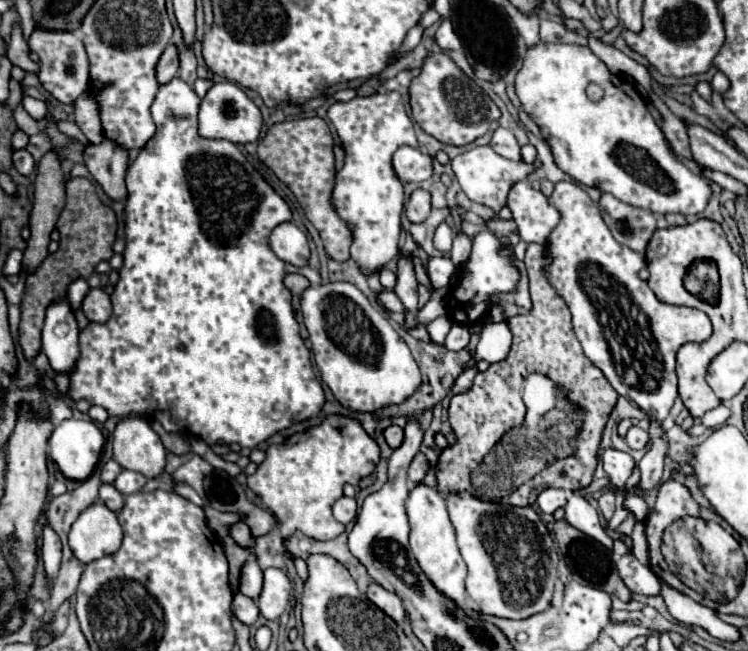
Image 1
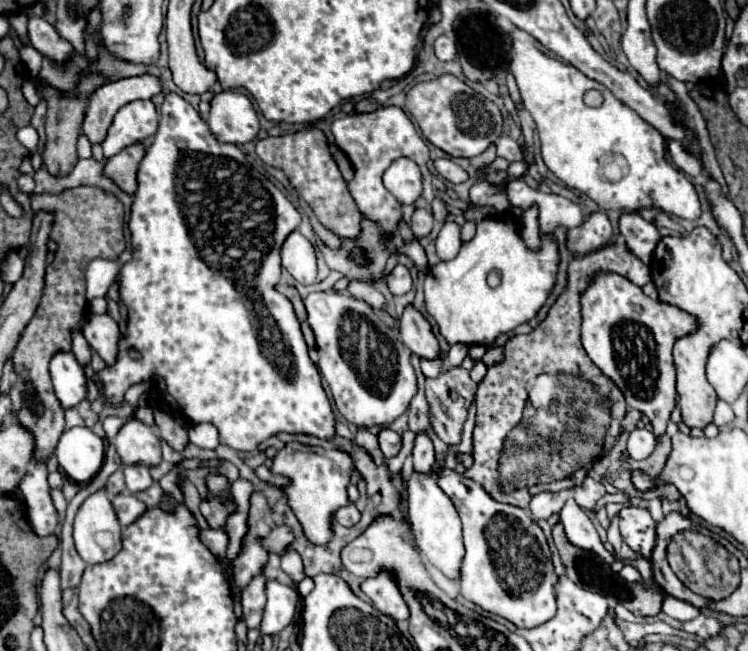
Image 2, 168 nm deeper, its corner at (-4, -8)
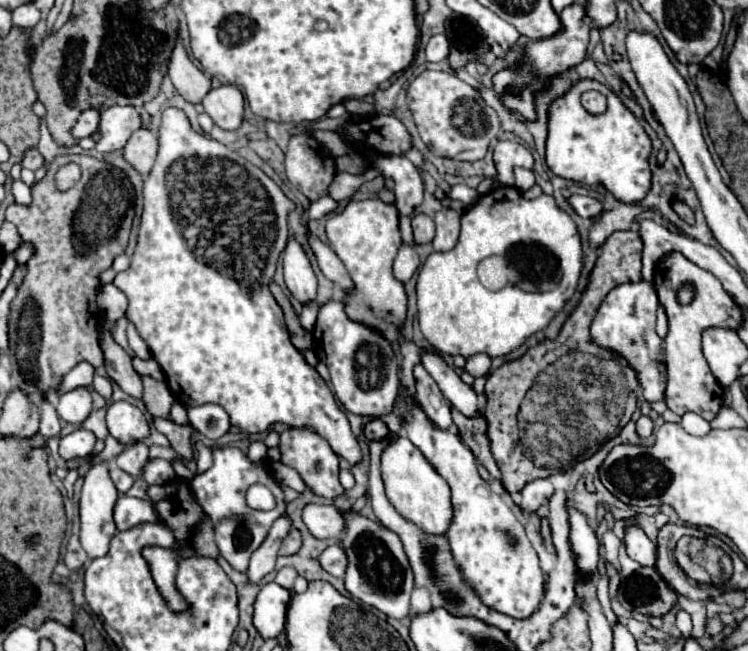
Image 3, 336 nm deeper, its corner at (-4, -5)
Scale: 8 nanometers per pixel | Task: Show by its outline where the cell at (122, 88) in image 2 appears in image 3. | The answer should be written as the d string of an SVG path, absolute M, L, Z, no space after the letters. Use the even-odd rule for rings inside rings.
M89 108L87 112L83 112L77 120L77 124L73 126L71 134L75 138L85 138L91 136L93 132L97 132L99 128L99 118L101 118L101 108Z

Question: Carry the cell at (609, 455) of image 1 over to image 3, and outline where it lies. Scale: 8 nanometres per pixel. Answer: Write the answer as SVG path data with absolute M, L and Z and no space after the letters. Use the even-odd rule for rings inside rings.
M627 522L625 540L623 542L625 542L629 558L639 562L641 566L655 566L657 546L655 546L655 542L649 540L649 536L645 534L645 530L639 524Z

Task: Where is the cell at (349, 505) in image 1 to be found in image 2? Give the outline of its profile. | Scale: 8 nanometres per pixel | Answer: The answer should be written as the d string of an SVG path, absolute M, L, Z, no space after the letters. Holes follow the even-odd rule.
M353 503L335 511L335 521L343 527L353 527L355 523L359 523L359 517L361 517L361 513Z

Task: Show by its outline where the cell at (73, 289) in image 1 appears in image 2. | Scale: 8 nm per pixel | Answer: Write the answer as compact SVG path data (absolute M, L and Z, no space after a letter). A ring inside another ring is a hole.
M73 333L73 355L81 367L87 367L91 363L91 347L81 333Z

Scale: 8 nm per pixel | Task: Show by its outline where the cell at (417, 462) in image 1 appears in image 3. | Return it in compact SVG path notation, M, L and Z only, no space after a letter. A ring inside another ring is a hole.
M417 364L415 366L415 382L417 382L417 404L425 412L425 416L441 430L449 430L451 422L451 408L449 402L443 398L437 382L429 376L429 372Z

